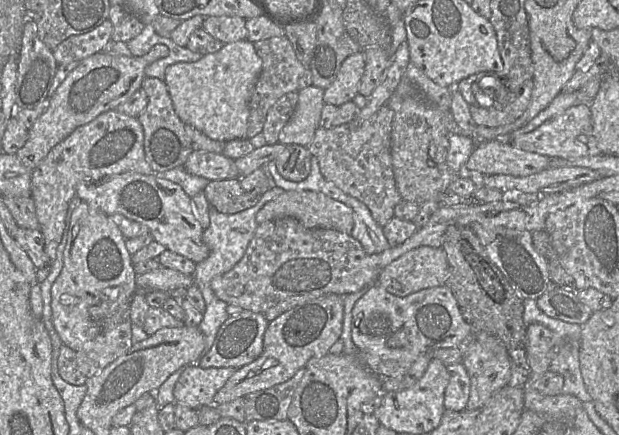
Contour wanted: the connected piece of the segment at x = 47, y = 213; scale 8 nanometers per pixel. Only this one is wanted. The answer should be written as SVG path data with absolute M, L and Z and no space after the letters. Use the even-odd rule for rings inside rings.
M116 109L101 113L91 122L77 127L55 145L31 174L31 197L35 204L40 231L44 237L44 251L48 265L37 269L37 283L47 277L62 240L70 201L80 183L98 184L125 172L143 175L157 174L144 151L144 130L138 117L131 117Z

